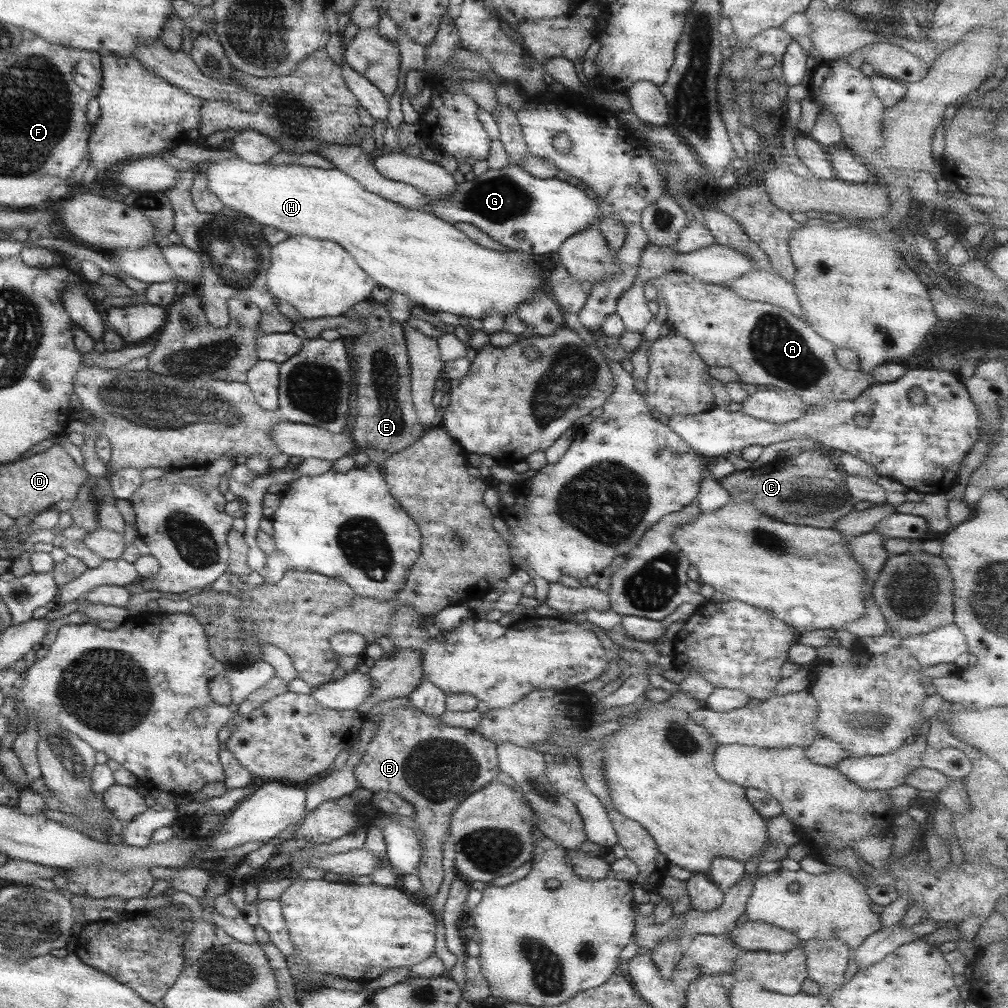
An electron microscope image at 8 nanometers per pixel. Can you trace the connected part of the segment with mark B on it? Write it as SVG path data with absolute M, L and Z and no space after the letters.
M410 703L406 707L393 709L388 713L376 714L376 716L364 716L363 724L373 721L377 724L373 737L369 743L359 764L353 767L353 774L363 790L374 793L376 790L386 790L400 796L405 802L413 806L413 822L415 823L416 835L420 844L420 859L416 864L414 874L421 881L422 891L425 894L426 903L423 906L429 908L431 900L437 893L437 888L443 878L441 869L441 853L445 832L448 830L450 816L457 805L473 792L477 792L487 783L495 780L498 772L495 745L481 736L478 732L465 728L453 728L437 720L435 716L427 716L419 712Z

